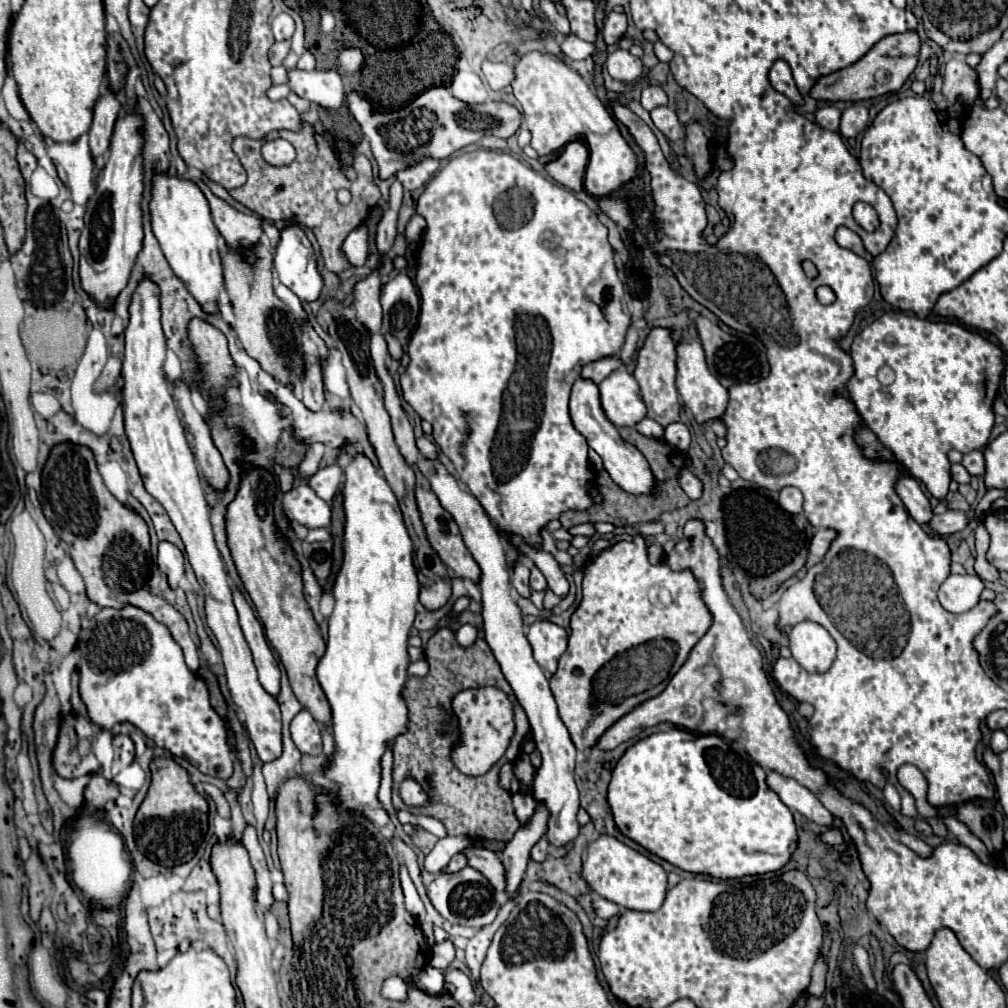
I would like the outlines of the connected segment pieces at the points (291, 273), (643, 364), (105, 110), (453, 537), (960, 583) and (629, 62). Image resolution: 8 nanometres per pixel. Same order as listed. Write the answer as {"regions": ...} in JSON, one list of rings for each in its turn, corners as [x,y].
{"regions":[[[[296,224],[280,232],[280,244],[274,250],[274,270],[302,302],[320,298],[324,278],[316,268],[316,254],[304,230]]],[[[654,328],[638,352],[638,366],[634,370],[634,378],[638,380],[642,398],[648,406],[648,418],[660,422],[662,426],[668,426],[670,422],[680,420],[680,402],[678,402],[676,386],[674,386],[674,378],[676,378],[674,348],[676,348],[676,342],[672,340],[670,332],[666,328]]],[[[106,92],[104,98],[98,100],[96,108],[94,108],[94,122],[90,126],[90,154],[94,160],[102,158],[110,146],[110,138],[112,138],[112,130],[114,130],[114,122],[118,118],[122,110],[122,104],[118,102],[118,98],[114,96],[114,92]]],[[[416,488],[416,502],[422,514],[426,536],[442,562],[452,568],[458,578],[470,578],[472,582],[478,582],[480,568],[466,550],[452,514],[440,506],[432,490]]],[[[950,574],[938,590],[938,600],[948,612],[960,614],[960,612],[968,612],[980,602],[982,590],[984,590],[984,582],[980,576]]],[[[610,52],[606,58],[606,70],[614,80],[634,82],[640,78],[644,64],[630,52]]]]}

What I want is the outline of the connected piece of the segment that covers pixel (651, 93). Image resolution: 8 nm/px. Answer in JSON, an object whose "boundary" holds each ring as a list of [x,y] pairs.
{"boundary":[[[646,86],[642,90],[642,96],[640,96],[640,104],[646,108],[646,110],[652,110],[656,106],[662,106],[666,104],[668,98],[666,98],[666,92],[660,88],[660,86]]]}

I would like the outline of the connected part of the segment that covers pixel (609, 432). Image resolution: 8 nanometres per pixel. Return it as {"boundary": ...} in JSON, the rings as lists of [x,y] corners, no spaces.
{"boundary":[[[578,378],[572,386],[572,396],[570,396],[570,418],[574,428],[586,438],[588,446],[602,458],[604,462],[604,470],[610,474],[610,478],[626,492],[630,494],[650,494],[654,490],[654,476],[652,470],[646,462],[646,458],[642,456],[642,452],[624,442],[616,430],[616,426],[606,418],[602,406],[600,406],[600,392],[598,386],[590,380],[582,380]]]}

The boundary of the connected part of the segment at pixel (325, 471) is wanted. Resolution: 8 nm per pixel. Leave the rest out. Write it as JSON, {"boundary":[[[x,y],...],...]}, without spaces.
{"boundary":[[[330,464],[330,466],[324,466],[324,468],[318,468],[318,472],[310,478],[308,486],[324,500],[324,502],[332,502],[334,494],[338,492],[340,484],[342,484],[342,476],[344,476],[344,470],[338,466],[338,464]]]}

